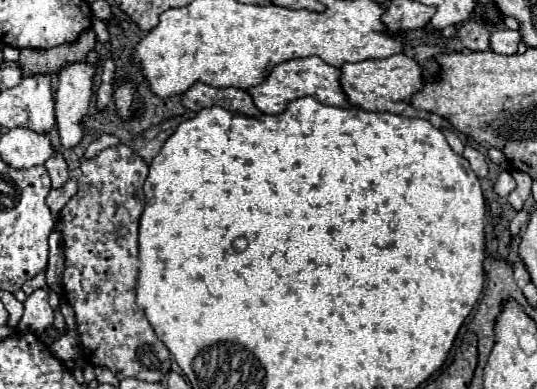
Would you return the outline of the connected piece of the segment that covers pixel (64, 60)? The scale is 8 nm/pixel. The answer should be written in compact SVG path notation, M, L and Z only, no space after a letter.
M93 29L85 31L77 43L71 43L69 47L55 47L53 51L37 51L37 49L21 49L19 67L23 71L23 77L31 75L51 75L61 71L67 65L83 63L97 45Z

